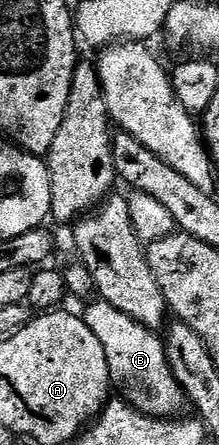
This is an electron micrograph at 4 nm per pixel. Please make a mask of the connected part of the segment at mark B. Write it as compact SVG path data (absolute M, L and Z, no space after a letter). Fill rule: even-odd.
M101 298L94 301L88 304L91 305L83 311L82 317L95 332L96 338L104 344L111 377L126 384L131 405L154 417L179 415L183 406L186 406L188 397L170 368L165 341L155 331L148 329L112 303Z

